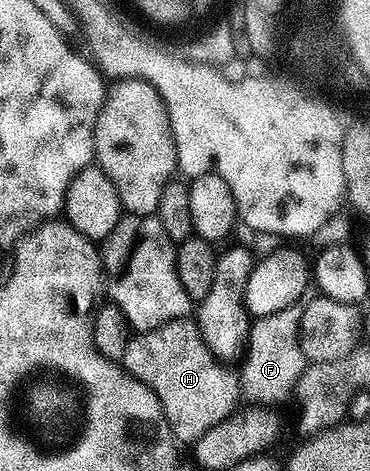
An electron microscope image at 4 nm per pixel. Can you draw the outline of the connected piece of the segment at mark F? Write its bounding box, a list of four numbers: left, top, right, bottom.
[239,306,306,405]

